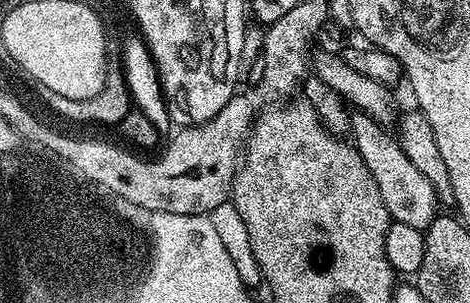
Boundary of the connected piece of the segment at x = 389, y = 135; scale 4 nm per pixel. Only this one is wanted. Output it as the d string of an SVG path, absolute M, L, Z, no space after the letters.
M356 109L351 115L350 135L354 148L360 153L364 165L368 165L368 173L372 173L372 181L376 181L376 189L380 189L384 209L388 209L391 220L400 225L412 225L412 229L420 229L423 233L427 231L432 221L440 214L438 194L436 189L432 189L432 181L428 181L428 177L424 177L424 173L420 173L420 169L416 169L416 165L408 161L408 153L404 153L404 149L399 145L395 132Z

